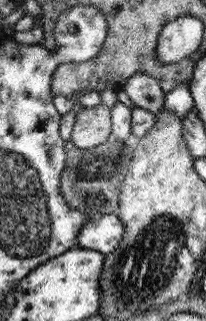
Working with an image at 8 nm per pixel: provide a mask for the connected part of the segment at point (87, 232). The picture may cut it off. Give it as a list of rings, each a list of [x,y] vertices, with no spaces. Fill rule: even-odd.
[[[107,214],[99,219],[89,219],[82,227],[78,235],[78,246],[93,248],[103,254],[111,254],[119,247],[123,235],[125,235],[125,224],[120,216]]]

